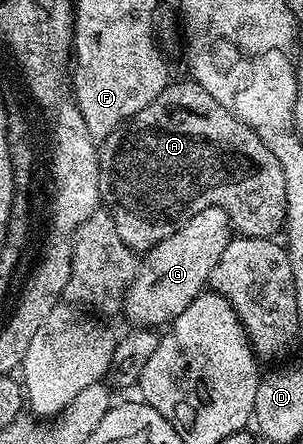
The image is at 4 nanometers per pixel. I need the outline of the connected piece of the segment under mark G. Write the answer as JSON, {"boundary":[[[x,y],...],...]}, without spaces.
{"boundary":[[[222,207],[200,209],[172,237],[164,237],[155,247],[145,252],[136,277],[126,291],[124,315],[138,329],[162,329],[174,322],[196,296],[207,290],[212,269],[228,249],[232,228],[228,213]]]}

